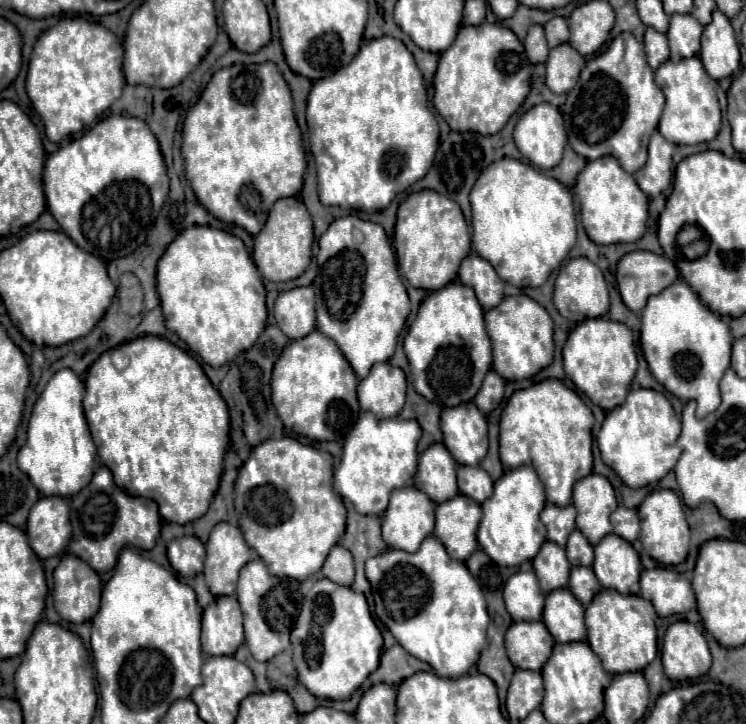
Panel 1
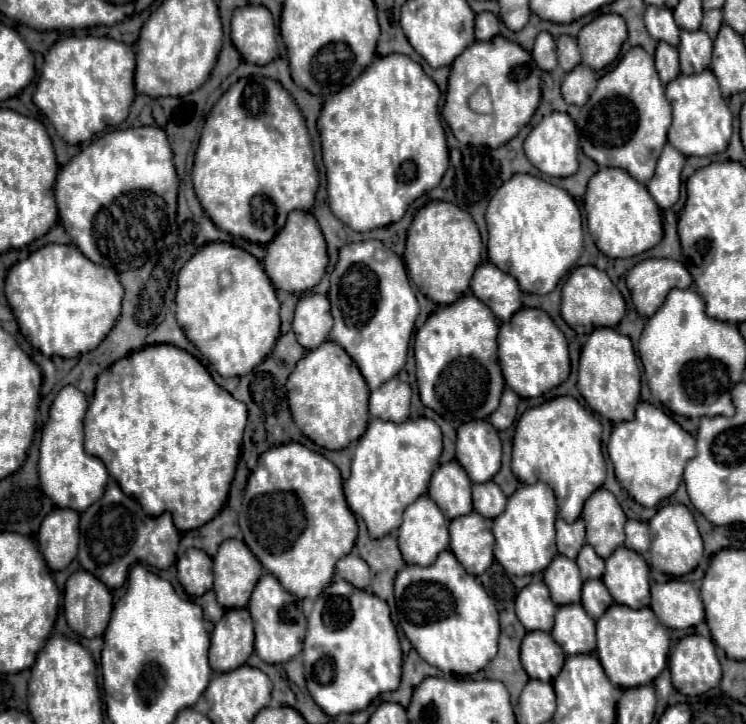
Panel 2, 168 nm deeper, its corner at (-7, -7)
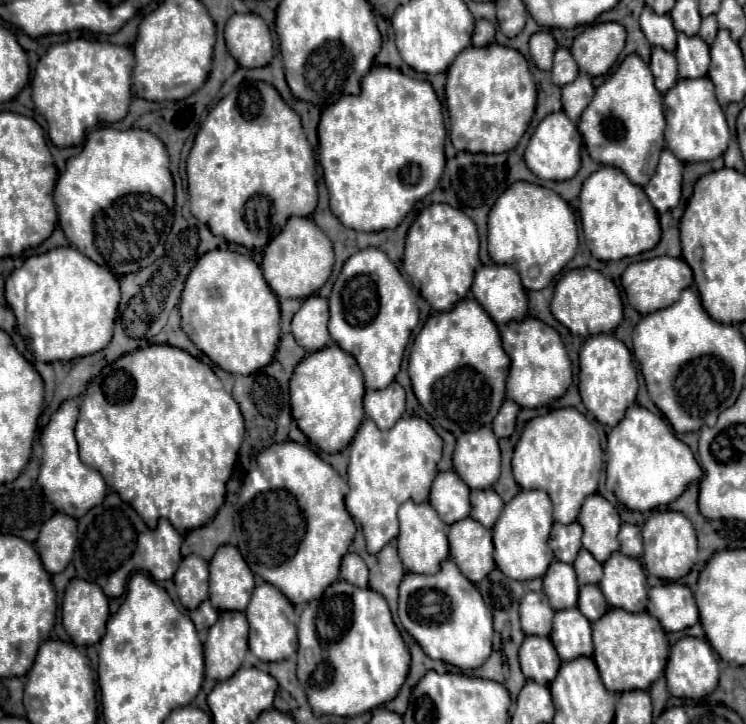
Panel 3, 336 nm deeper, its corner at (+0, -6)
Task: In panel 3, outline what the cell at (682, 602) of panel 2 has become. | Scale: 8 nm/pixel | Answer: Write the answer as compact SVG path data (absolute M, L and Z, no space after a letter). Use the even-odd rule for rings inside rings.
M664 583L664 585L652 587L648 591L648 613L654 615L660 621L660 625L664 627L664 631L668 631L668 633L682 631L682 629L688 629L698 623L698 607L696 607L694 595L686 585L680 585L680 583Z

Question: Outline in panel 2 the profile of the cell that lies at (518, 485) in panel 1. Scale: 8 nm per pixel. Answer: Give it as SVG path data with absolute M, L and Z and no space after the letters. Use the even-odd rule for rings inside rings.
M523 484L509 500L503 514L493 520L495 536L495 560L505 568L507 574L527 576L543 572L547 564L557 556L555 548L555 518L557 504L553 490L543 484Z

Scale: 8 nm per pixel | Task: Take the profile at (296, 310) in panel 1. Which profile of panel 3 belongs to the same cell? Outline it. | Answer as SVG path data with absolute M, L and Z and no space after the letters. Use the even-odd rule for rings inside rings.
M310 295L304 299L302 307L292 317L292 335L306 351L318 351L330 341L328 335L328 301L320 295Z

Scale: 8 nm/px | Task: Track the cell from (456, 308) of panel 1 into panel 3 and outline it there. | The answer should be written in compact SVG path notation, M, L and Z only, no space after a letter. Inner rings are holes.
M462 299L450 311L432 313L430 319L424 323L422 331L416 335L408 361L408 375L416 399L440 427L448 429L454 435L460 435L462 431L474 431L476 427L488 427L492 423L506 397L504 391L506 373L508 373L508 355L502 349L500 333L494 321L474 299Z

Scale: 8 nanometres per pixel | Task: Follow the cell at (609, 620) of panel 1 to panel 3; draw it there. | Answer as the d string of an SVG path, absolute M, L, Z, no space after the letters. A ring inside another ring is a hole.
M608 609L596 623L594 635L594 663L608 691L648 689L664 671L668 659L668 639L660 621L650 613L628 613L624 609Z

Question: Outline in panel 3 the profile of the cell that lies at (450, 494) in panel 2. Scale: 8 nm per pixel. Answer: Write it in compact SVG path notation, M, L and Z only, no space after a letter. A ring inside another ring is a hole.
M440 471L430 489L430 505L448 525L464 519L470 513L470 489L454 471Z

